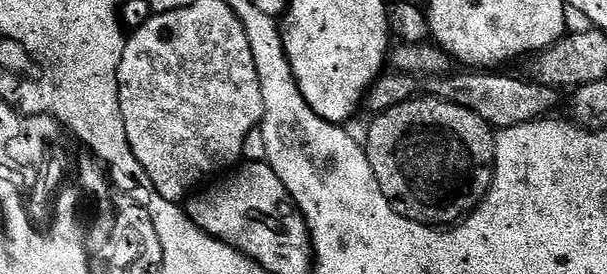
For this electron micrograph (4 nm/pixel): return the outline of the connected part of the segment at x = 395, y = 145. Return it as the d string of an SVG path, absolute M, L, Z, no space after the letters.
M420 95L412 101L401 102L398 106L393 106L389 110L376 114L372 120L374 121L369 125L369 134L363 137L365 154L371 163L371 171L375 173L375 179L394 211L399 215L408 217L410 222L434 227L452 227L464 221L480 205L482 199L489 194L489 188L493 182L493 160L495 159L493 138L495 130L488 123L484 122L479 115L475 115L474 111L469 111L465 107L457 106L455 103L444 101L441 98Z

